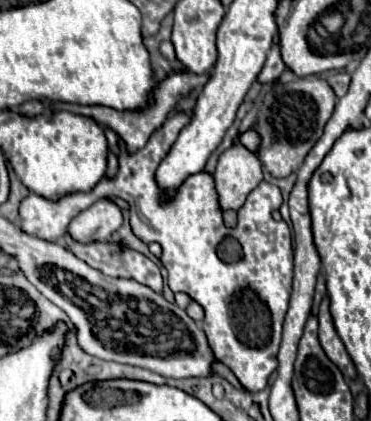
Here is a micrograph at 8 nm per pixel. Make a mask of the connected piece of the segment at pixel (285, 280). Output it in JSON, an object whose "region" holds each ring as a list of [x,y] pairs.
{"region":[[[177,113],[133,155],[121,145],[117,177],[103,177],[89,193],[73,193],[59,201],[29,193],[19,207],[21,231],[45,241],[59,241],[67,233],[69,221],[103,199],[103,195],[125,199],[131,207],[133,233],[145,243],[157,241],[163,247],[161,263],[169,273],[169,289],[173,293],[187,293],[203,307],[203,331],[207,333],[215,357],[235,373],[247,391],[255,393],[267,387],[269,375],[277,369],[283,317],[291,295],[291,231],[283,219],[273,219],[273,211],[277,205],[281,207],[281,191],[279,187],[261,181],[238,211],[237,227],[233,229],[223,225],[221,209],[217,207],[217,191],[213,191],[213,177],[205,171],[191,175],[177,189],[175,199],[163,203],[155,185],[155,169],[187,123],[189,117]]]}

